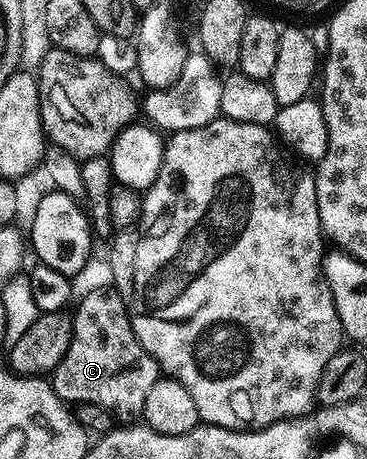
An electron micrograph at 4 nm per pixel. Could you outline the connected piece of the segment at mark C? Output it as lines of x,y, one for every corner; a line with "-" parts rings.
114,287
91,289
74,306
69,351
49,380
64,403
93,403
108,409
119,423
135,423
143,416
145,395
161,376
159,364
141,347
125,303

